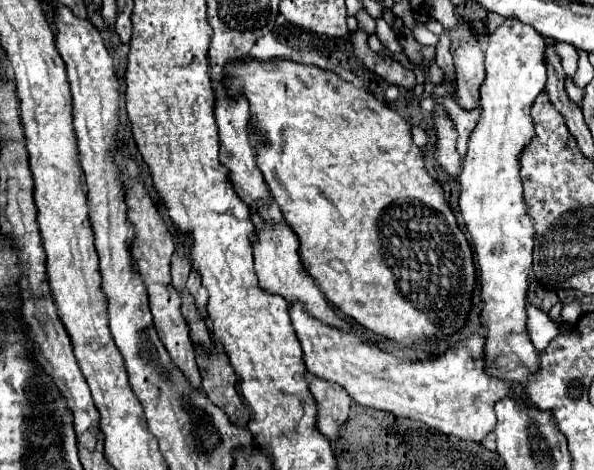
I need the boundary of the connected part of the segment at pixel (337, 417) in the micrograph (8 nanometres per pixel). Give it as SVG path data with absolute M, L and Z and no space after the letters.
M309 379L309 391L317 403L317 429L331 441L335 441L339 437L339 427L345 423L349 407L351 407L351 397L347 395L347 391L343 391L337 383L327 383L325 379Z

